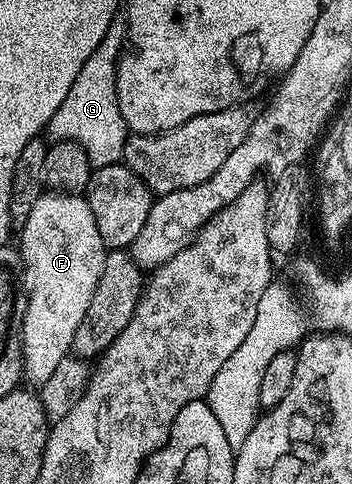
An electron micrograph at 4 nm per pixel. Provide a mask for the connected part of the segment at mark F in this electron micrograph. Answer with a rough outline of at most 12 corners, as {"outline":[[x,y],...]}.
{"outline":[[43,193],[19,228],[23,375],[73,350],[107,248],[85,198]]}

